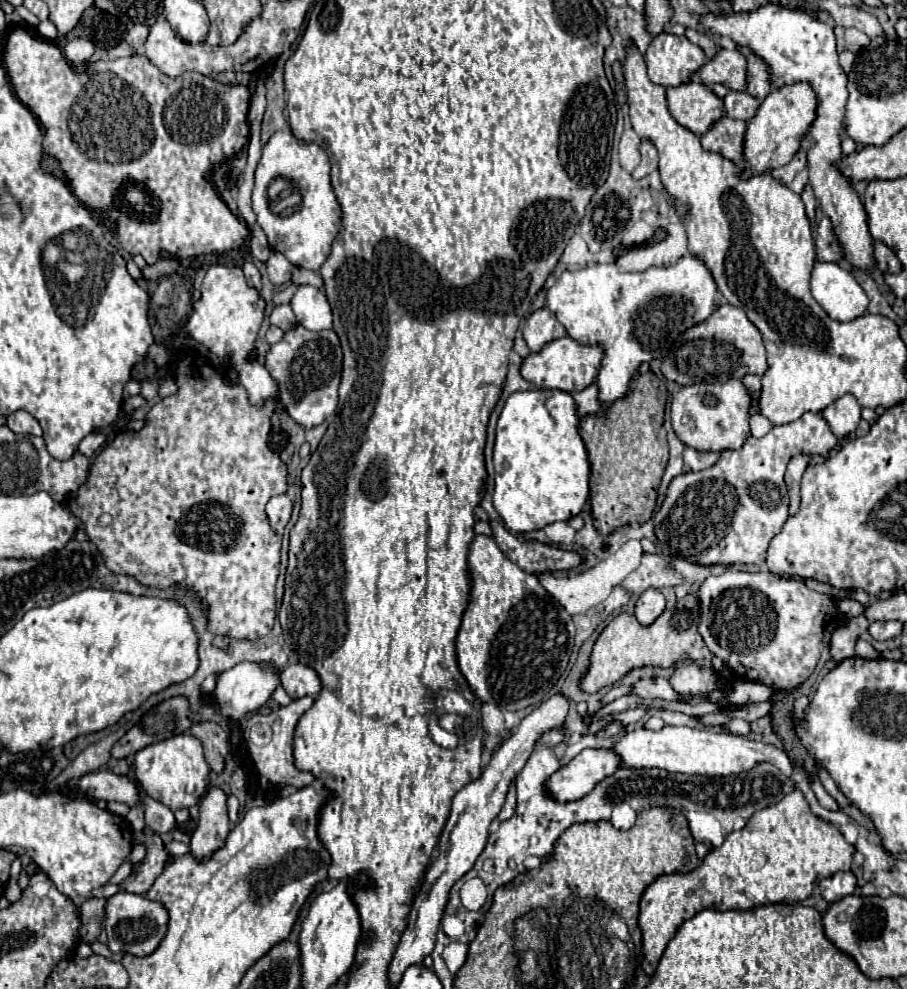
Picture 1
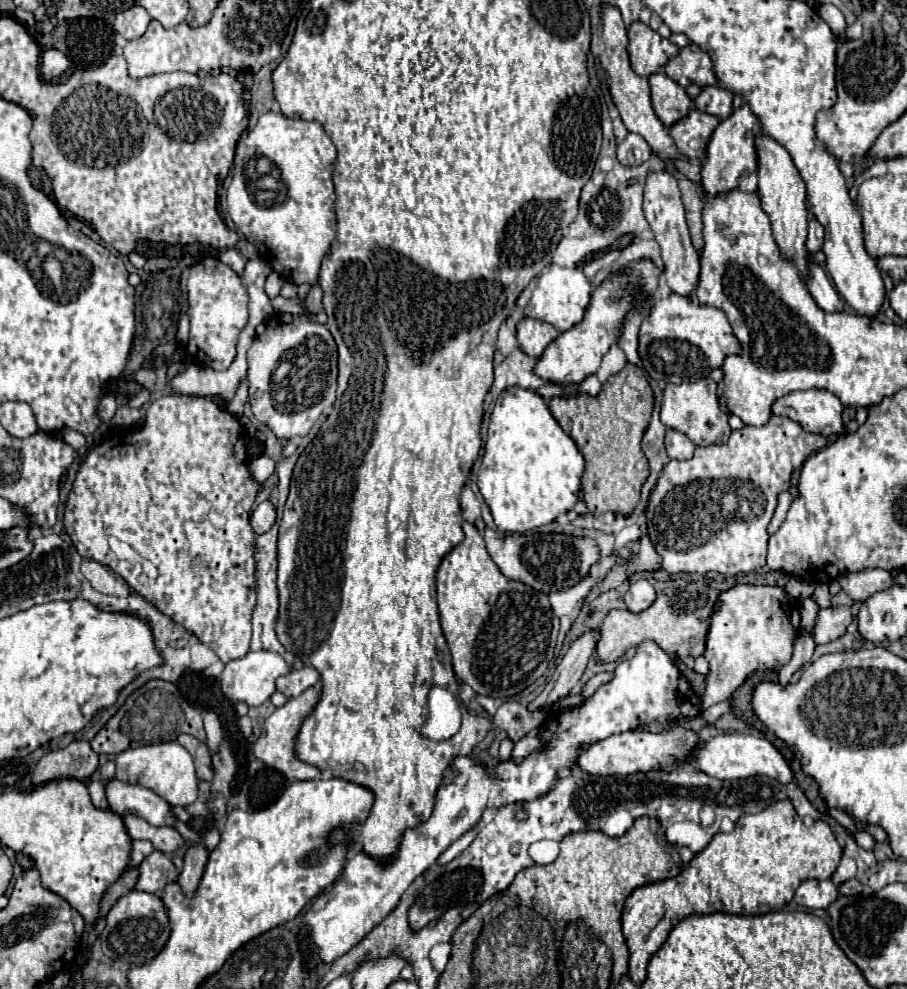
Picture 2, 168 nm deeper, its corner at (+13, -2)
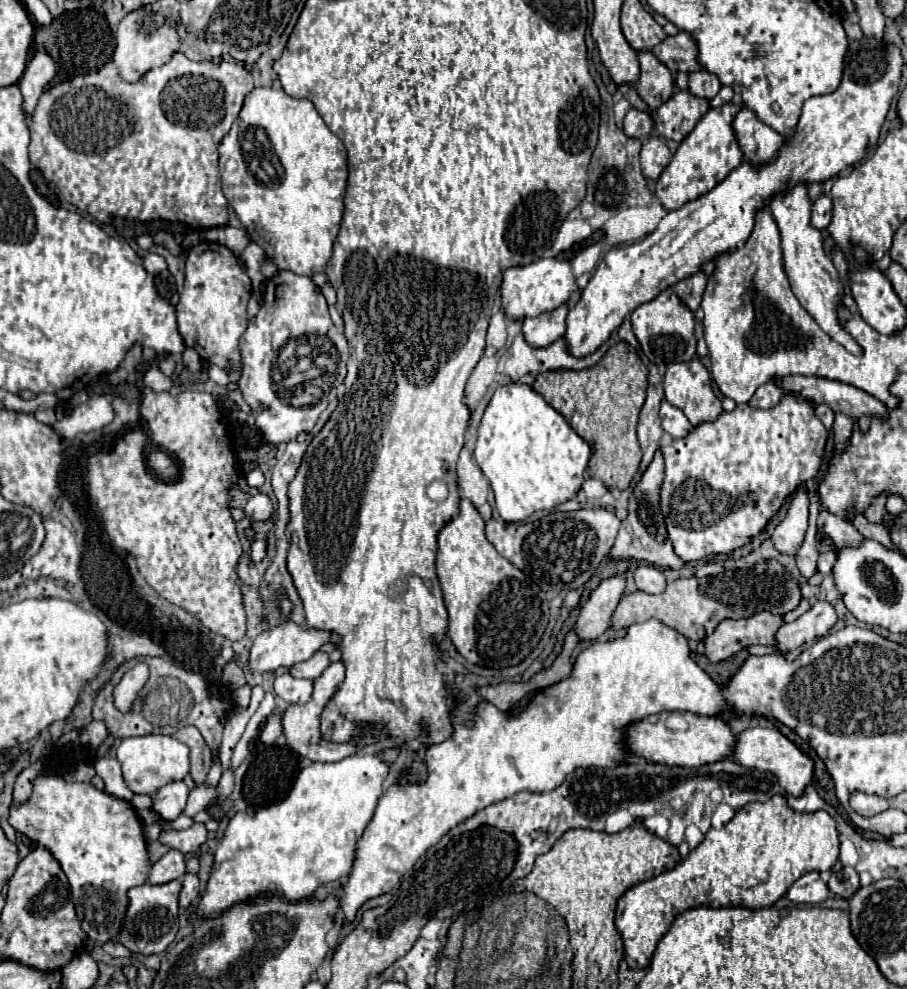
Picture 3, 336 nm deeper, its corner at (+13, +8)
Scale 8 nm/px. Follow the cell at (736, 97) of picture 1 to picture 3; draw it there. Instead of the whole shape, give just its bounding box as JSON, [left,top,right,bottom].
[689,69,721,99]

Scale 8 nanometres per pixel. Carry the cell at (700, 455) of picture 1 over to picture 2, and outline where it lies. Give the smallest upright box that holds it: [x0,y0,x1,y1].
[665,429,695,461]

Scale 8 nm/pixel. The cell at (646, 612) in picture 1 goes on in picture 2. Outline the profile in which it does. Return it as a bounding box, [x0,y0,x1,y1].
[625,579,657,613]

